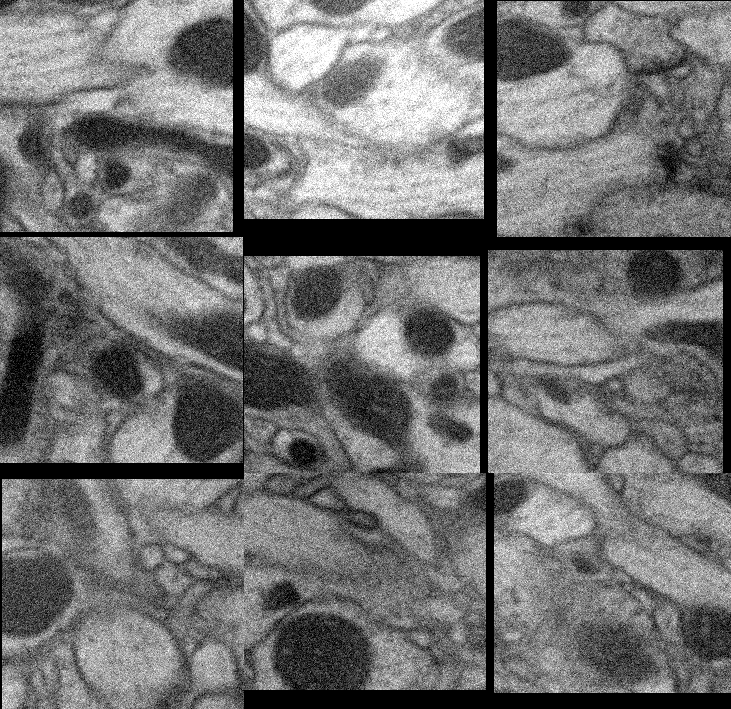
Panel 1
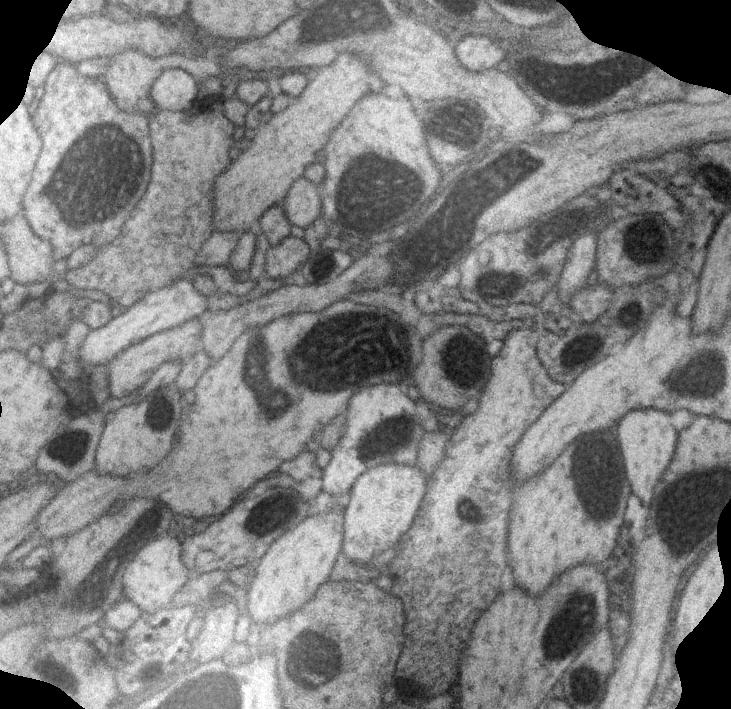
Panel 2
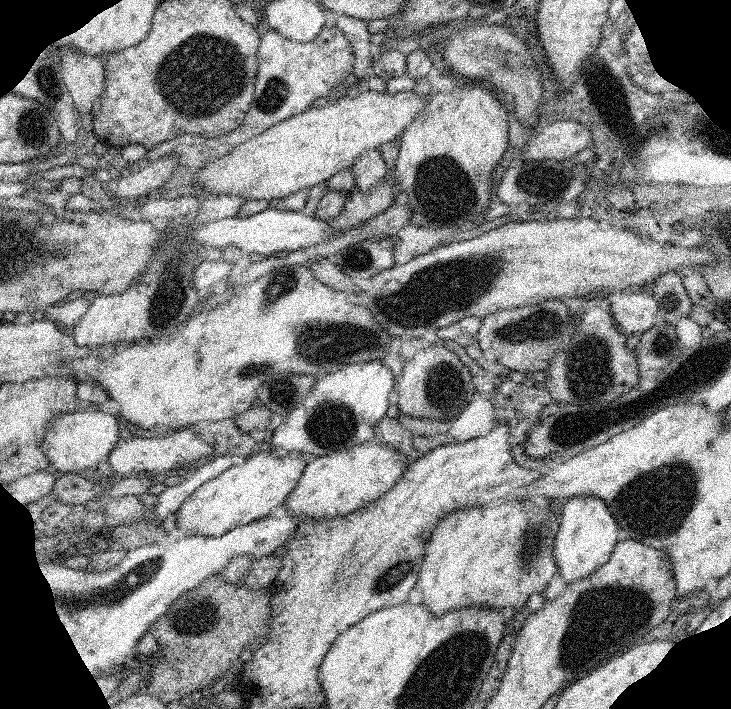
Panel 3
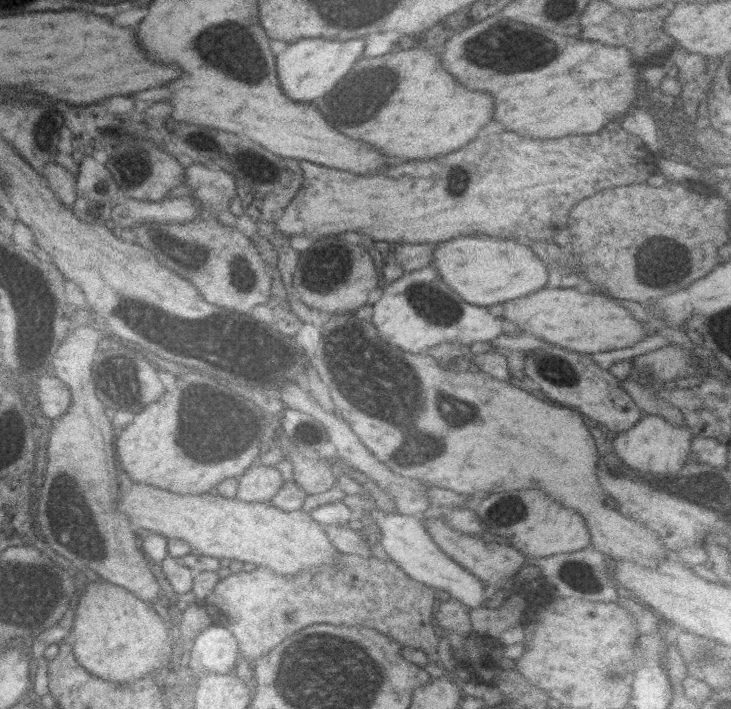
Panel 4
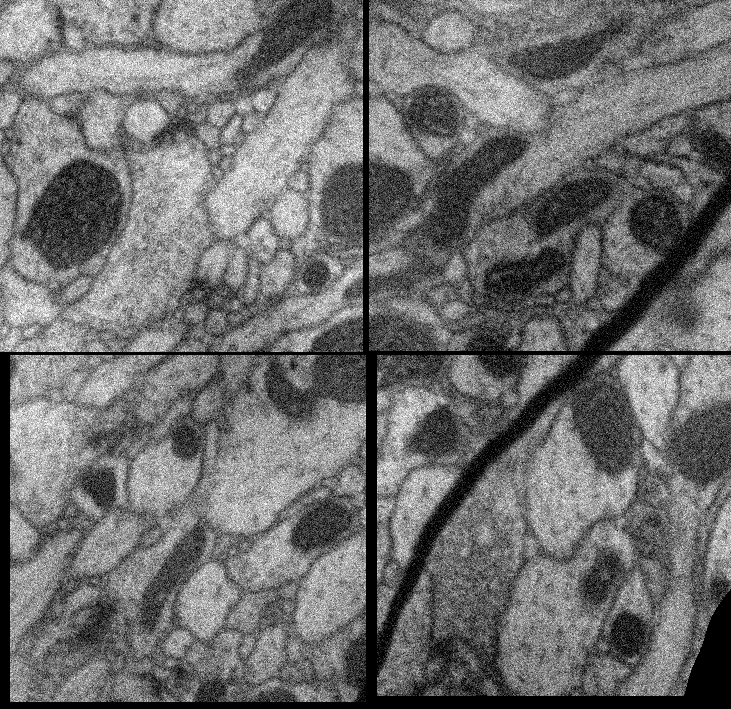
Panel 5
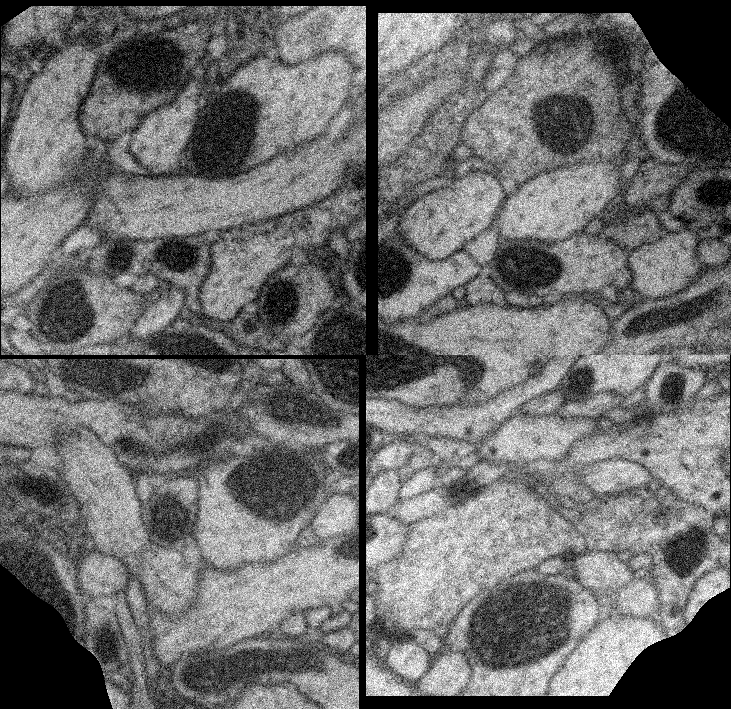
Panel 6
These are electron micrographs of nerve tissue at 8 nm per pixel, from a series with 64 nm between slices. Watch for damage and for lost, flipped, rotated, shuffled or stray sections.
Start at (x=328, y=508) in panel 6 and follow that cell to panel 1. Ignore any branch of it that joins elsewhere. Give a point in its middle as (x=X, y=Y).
(x=249, y=475)

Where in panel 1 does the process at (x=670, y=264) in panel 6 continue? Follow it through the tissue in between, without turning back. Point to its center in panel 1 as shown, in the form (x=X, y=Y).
(x=637, y=471)

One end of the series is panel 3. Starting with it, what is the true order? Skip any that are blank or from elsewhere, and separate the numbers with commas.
3, 1, 4, 2, 5, 6

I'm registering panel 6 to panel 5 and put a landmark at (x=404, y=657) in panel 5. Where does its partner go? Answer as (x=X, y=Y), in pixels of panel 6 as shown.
(x=534, y=79)

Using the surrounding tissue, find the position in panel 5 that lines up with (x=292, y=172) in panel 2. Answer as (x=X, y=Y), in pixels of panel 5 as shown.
(x=271, y=184)

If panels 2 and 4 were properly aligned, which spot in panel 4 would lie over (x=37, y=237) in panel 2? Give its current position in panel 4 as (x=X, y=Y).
(x=412, y=700)

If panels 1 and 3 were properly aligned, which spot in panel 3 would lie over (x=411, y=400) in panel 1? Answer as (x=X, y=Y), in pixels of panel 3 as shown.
(x=307, y=366)

